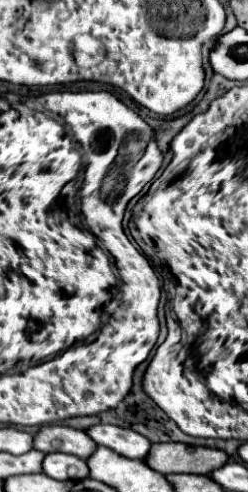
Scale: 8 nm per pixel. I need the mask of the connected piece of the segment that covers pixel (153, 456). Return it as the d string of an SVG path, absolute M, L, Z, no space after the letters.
M155 443L145 457L151 469L162 474L207 475L229 461L225 451L191 447L185 443Z

